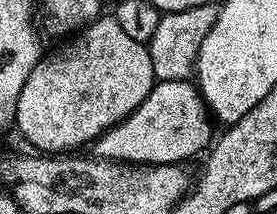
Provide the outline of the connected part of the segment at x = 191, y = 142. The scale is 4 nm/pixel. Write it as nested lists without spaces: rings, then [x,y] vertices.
[[[157,81],[153,83],[152,90],[146,99],[130,114],[130,116],[112,126],[102,137],[92,144],[95,157],[108,161],[121,161],[131,165],[179,165],[187,163],[186,160],[201,154],[211,145],[214,138],[212,134],[214,122],[211,111],[199,92],[199,87],[193,81]]]

